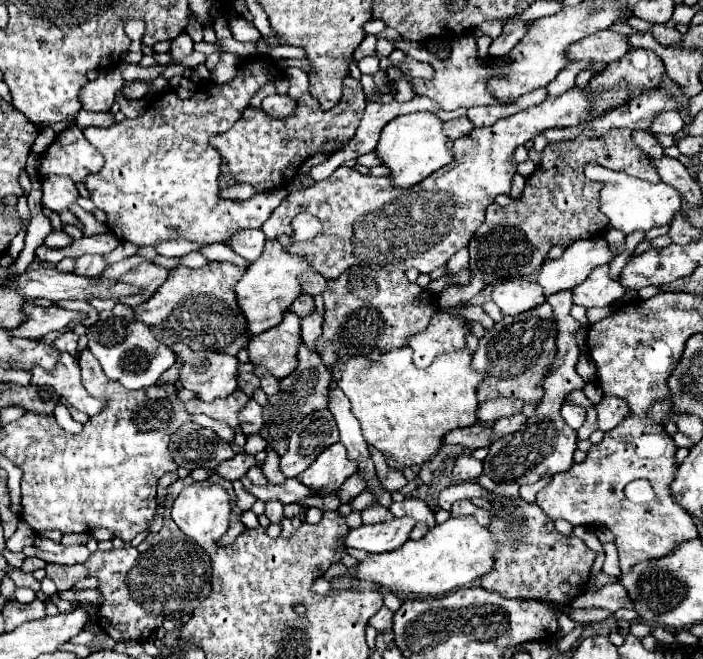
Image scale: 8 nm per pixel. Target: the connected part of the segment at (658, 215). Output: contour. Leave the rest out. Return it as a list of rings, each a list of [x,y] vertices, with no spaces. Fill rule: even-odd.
[[[590,164],[586,170],[586,176],[592,180],[600,180],[604,188],[600,190],[600,210],[610,218],[610,224],[624,232],[632,234],[638,230],[650,230],[654,226],[664,226],[674,218],[680,208],[682,208],[682,196],[674,186],[668,186],[664,182],[648,182],[648,180],[638,180],[636,176],[626,176],[622,172],[612,172],[602,166]]]

